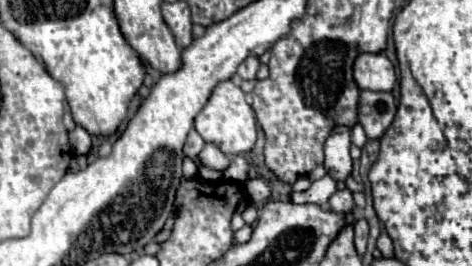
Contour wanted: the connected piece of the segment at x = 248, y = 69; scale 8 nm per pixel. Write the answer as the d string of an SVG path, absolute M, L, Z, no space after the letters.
M247 57L247 59L239 65L237 75L239 75L241 79L255 79L257 69L259 69L259 59L257 59L257 57Z

